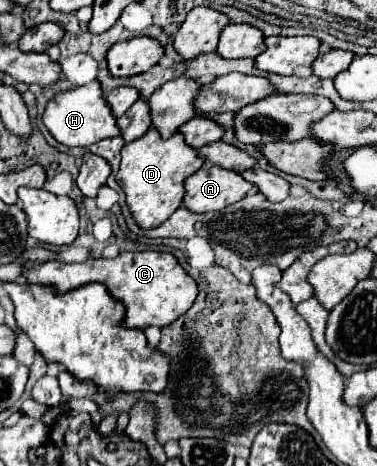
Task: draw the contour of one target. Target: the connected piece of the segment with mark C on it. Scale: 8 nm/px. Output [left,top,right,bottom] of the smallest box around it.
[24,252,198,328]

